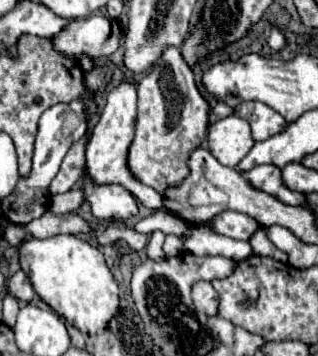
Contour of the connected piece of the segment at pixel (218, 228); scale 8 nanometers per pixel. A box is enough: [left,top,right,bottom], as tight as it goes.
[207,212,259,240]

